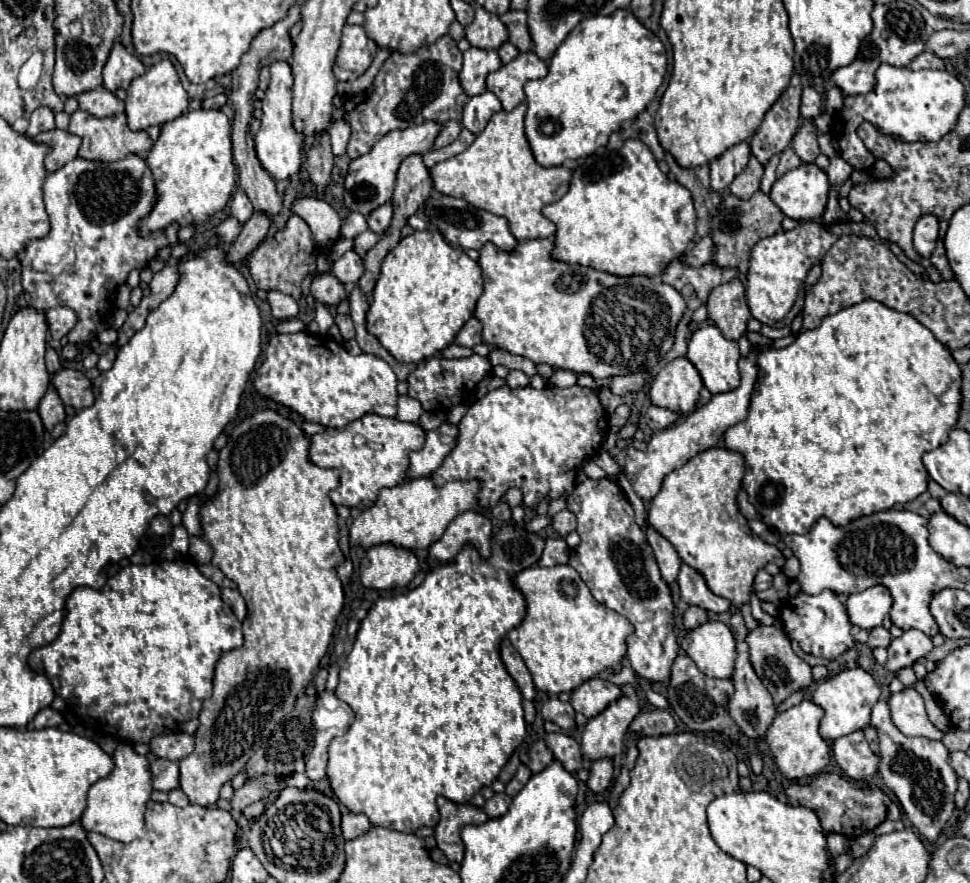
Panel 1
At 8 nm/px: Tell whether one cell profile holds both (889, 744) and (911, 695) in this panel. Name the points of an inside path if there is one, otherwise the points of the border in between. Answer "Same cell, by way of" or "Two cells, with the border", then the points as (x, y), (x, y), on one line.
Two cells, with the border (887, 698), (892, 721), (904, 735), (908, 737), (927, 737), (928, 739), (941, 741)

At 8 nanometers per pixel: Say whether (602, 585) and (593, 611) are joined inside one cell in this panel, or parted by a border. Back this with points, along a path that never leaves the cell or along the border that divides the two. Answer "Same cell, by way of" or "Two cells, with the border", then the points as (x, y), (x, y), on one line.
Two cells, with the border (578, 572), (582, 581), (590, 588), (594, 599), (621, 615)

